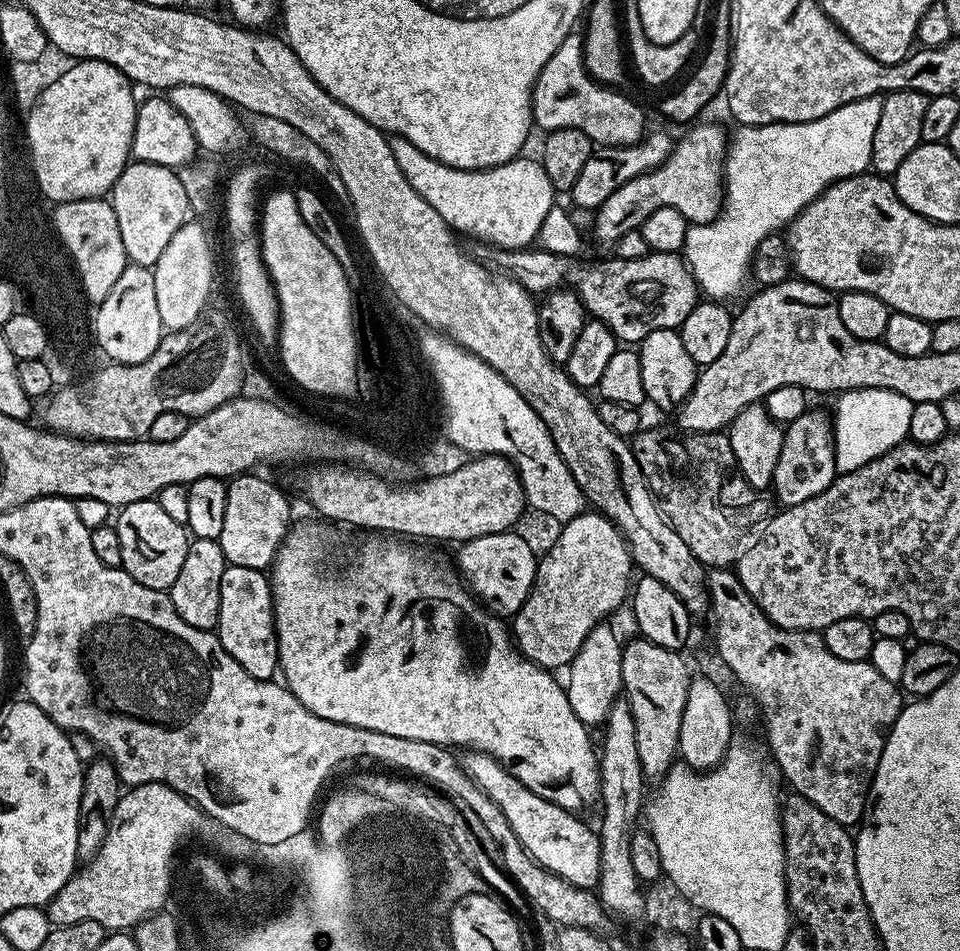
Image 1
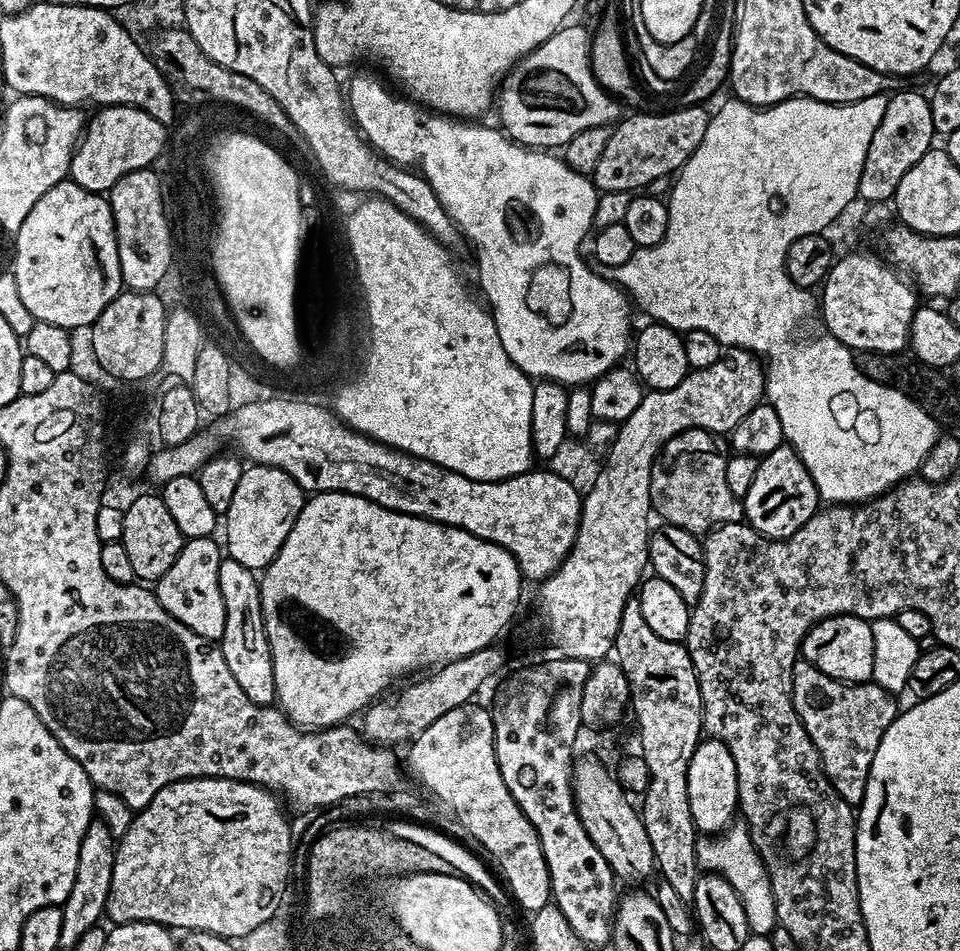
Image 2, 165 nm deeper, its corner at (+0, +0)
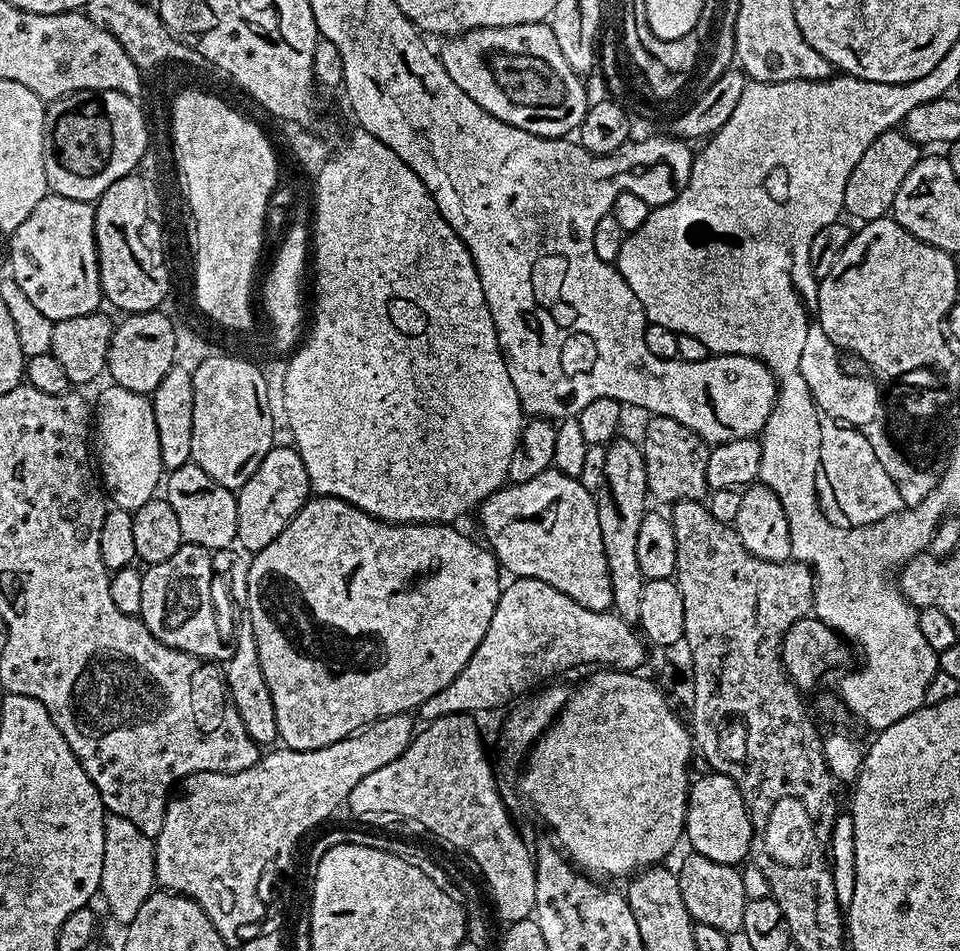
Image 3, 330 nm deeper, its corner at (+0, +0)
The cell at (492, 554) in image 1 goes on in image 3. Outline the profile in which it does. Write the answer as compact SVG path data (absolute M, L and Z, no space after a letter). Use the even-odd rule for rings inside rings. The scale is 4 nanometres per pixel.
M313 495L302 510L298 510L286 530L282 530L266 550L251 557L246 614L252 623L254 651L258 654L266 686L270 686L274 698L274 718L278 722L278 737L283 747L305 752L330 746L384 716L419 709L426 698L454 682L462 666L470 662L470 654L478 650L478 642L486 638L486 626L490 626L490 618L494 618L494 606L498 606L502 587L502 569L496 557L483 543L480 544L463 536L452 524L385 524L344 500Z

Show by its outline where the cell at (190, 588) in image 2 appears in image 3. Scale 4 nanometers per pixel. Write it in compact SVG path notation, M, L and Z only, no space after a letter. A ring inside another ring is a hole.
M183 543L166 562L149 564L143 569L142 610L140 619L166 646L199 656L209 662L227 662L233 654L220 637L216 608L212 605L212 552L197 544Z

